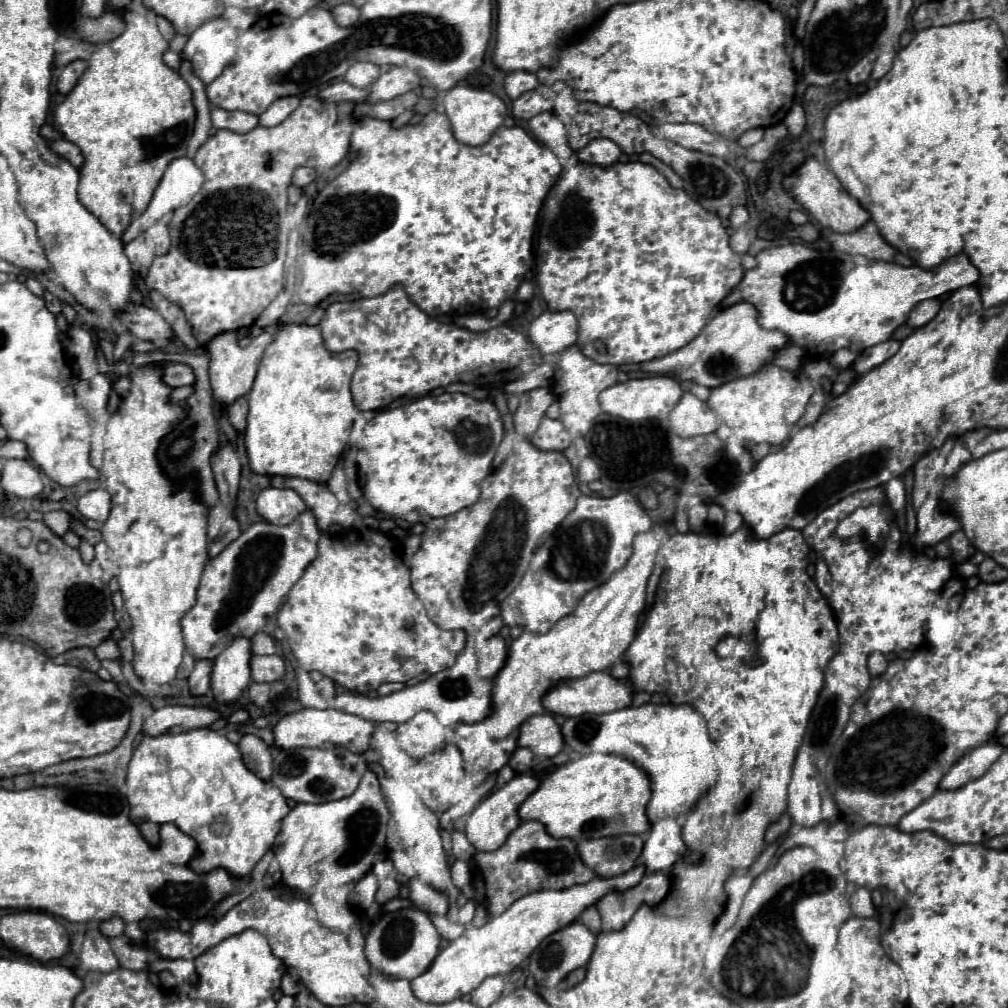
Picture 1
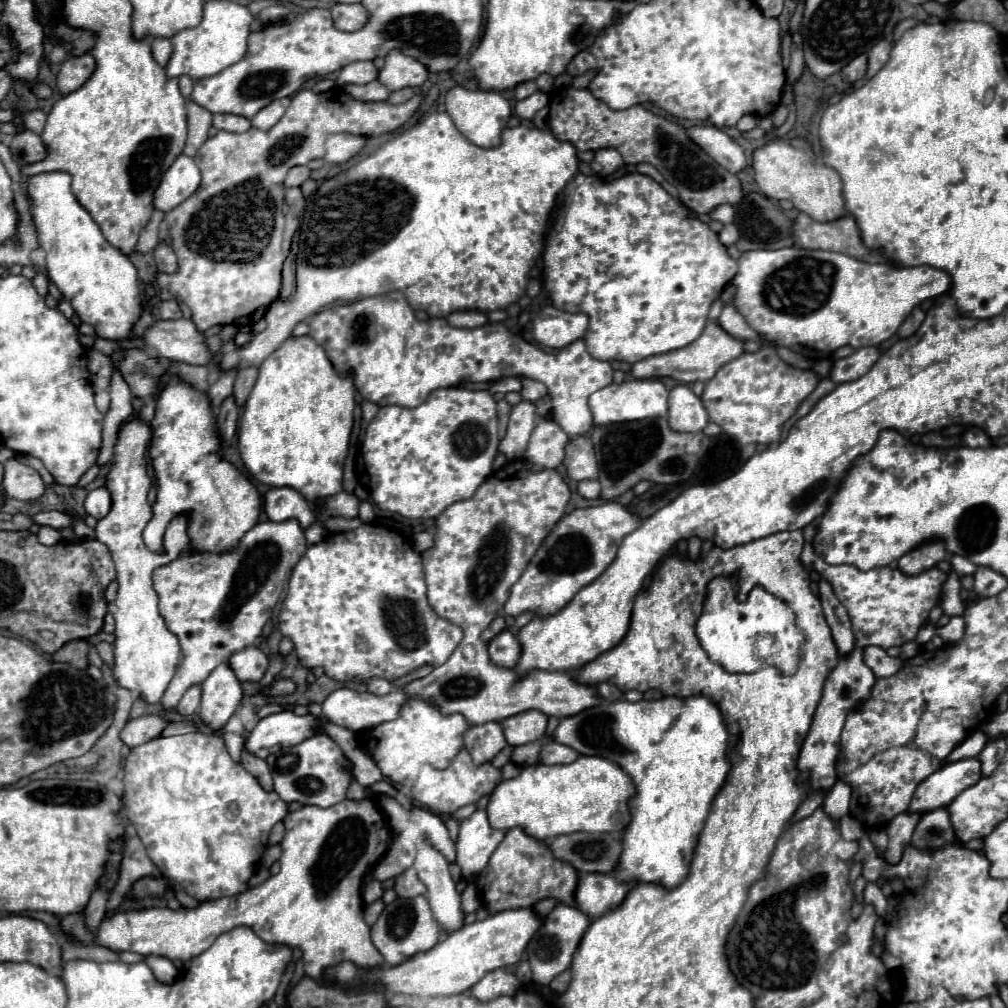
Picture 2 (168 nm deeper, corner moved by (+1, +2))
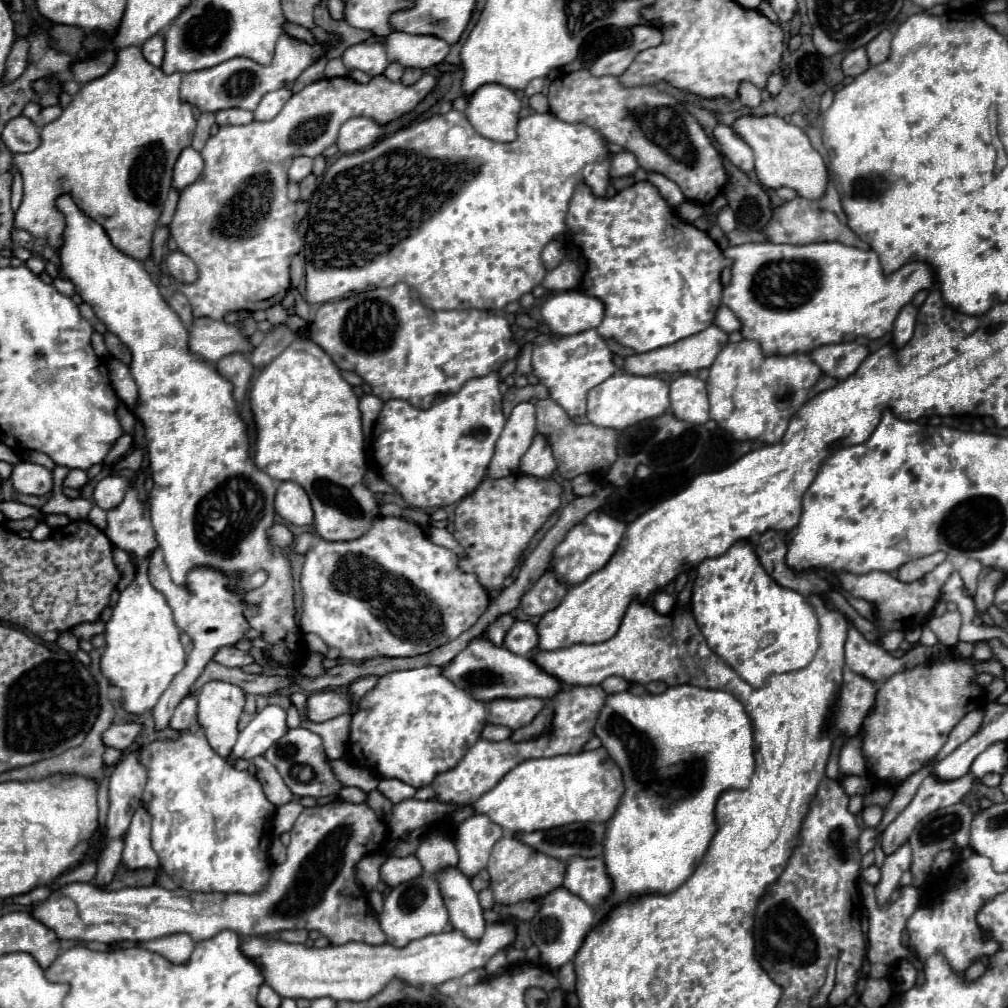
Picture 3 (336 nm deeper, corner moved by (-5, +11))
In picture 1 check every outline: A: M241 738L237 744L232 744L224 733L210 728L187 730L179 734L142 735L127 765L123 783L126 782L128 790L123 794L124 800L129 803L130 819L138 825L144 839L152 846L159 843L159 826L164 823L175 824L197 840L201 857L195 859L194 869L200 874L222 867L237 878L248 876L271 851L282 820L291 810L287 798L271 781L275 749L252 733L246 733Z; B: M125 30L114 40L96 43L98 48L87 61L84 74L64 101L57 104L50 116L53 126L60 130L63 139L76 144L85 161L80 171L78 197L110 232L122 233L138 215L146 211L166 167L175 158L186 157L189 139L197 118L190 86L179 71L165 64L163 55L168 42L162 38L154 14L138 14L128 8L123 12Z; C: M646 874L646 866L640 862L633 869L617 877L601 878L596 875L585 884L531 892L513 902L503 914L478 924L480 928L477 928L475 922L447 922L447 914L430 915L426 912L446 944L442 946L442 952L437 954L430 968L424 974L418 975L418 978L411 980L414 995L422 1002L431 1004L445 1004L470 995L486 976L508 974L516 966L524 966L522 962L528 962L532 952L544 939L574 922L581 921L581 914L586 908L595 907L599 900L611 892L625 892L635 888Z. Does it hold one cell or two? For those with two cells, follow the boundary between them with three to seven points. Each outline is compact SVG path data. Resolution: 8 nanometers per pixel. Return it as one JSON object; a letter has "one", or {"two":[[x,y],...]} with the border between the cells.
{"A":{"two":[[237,744],[242,761],[260,778],[270,781]]},"B":"one","C":{"two":[[475,925],[468,927],[458,937],[446,942]]}}

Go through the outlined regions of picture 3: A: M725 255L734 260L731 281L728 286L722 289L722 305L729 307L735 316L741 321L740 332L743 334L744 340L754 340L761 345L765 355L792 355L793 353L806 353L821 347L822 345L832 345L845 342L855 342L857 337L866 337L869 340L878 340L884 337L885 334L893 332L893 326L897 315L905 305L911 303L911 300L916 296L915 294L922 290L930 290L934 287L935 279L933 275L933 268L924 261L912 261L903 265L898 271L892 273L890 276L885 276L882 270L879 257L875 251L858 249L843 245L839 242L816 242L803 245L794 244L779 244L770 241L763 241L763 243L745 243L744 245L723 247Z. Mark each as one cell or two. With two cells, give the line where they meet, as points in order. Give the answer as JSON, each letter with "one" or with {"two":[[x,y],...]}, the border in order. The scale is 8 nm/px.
{"A":"one"}

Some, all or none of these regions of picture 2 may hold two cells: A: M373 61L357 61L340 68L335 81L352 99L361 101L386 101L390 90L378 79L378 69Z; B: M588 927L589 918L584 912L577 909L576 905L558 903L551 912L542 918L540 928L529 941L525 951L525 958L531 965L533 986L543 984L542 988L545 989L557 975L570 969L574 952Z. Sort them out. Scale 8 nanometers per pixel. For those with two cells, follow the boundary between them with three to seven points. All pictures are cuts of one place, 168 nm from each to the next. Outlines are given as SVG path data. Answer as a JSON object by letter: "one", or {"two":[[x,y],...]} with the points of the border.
{"A":{"two":[[378,79],[362,84],[350,83],[341,86]]},"B":"one"}

